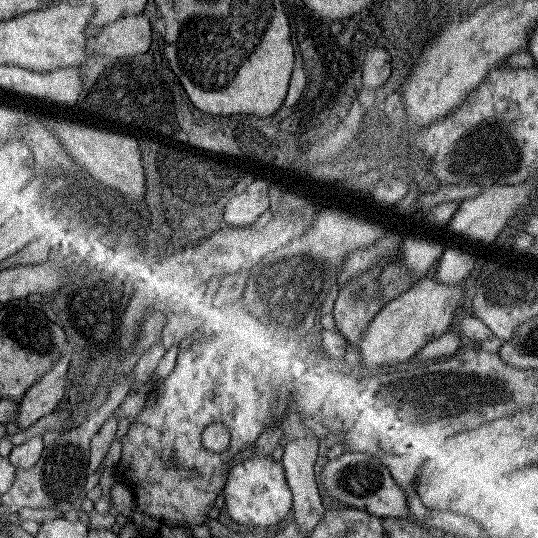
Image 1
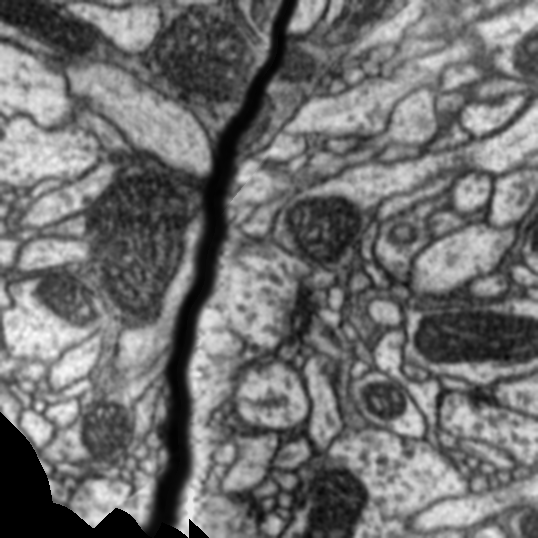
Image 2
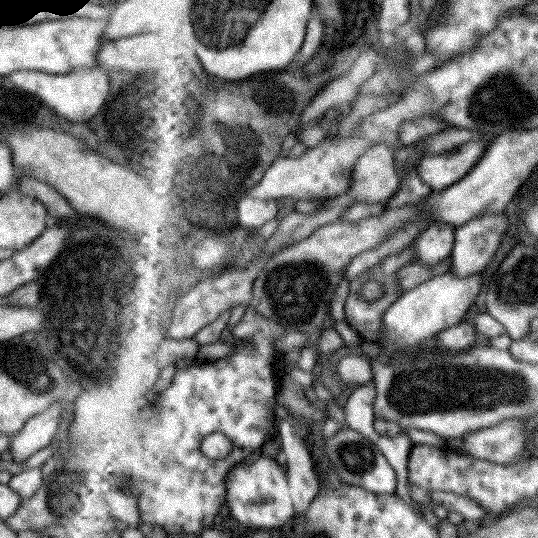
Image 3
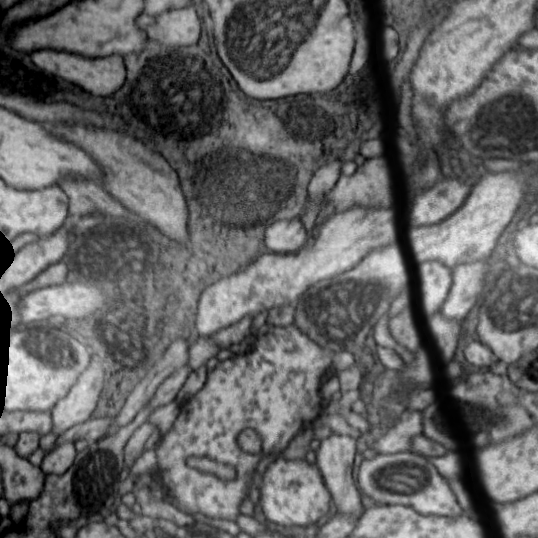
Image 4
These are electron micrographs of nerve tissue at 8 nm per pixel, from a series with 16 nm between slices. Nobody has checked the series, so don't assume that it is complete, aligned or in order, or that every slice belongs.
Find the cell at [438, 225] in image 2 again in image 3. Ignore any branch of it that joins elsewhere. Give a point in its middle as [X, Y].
[409, 278]

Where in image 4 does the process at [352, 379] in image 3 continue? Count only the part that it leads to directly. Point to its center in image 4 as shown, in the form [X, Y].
[423, 398]

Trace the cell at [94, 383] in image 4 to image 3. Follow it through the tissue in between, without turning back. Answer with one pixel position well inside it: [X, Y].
[39, 430]

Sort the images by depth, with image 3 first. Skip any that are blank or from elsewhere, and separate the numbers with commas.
3, 2, 1, 4

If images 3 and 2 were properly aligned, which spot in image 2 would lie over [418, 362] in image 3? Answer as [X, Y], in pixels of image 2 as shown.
[449, 308]

